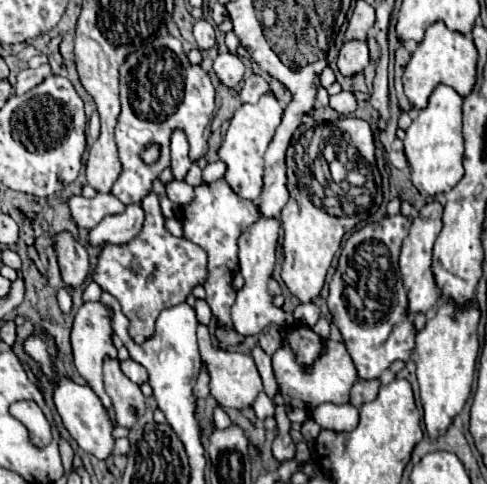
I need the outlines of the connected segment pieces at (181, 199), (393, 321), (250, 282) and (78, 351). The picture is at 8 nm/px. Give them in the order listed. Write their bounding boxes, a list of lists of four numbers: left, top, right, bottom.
[[166,180,194,204],[328,214,416,380],[232,216,288,336],[72,302,116,412]]

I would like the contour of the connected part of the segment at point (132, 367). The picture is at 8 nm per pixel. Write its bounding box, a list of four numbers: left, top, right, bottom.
[120,358,148,384]

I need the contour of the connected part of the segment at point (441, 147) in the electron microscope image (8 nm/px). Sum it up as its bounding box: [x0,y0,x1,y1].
[404,86,464,196]

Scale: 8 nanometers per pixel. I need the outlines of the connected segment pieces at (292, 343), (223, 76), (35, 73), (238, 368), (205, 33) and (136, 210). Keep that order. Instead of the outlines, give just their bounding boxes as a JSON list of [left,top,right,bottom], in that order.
[[284,326,322,366],[214,54,244,88],[14,64,52,94],[196,324,262,408],[194,20,216,50],[88,204,142,248]]

